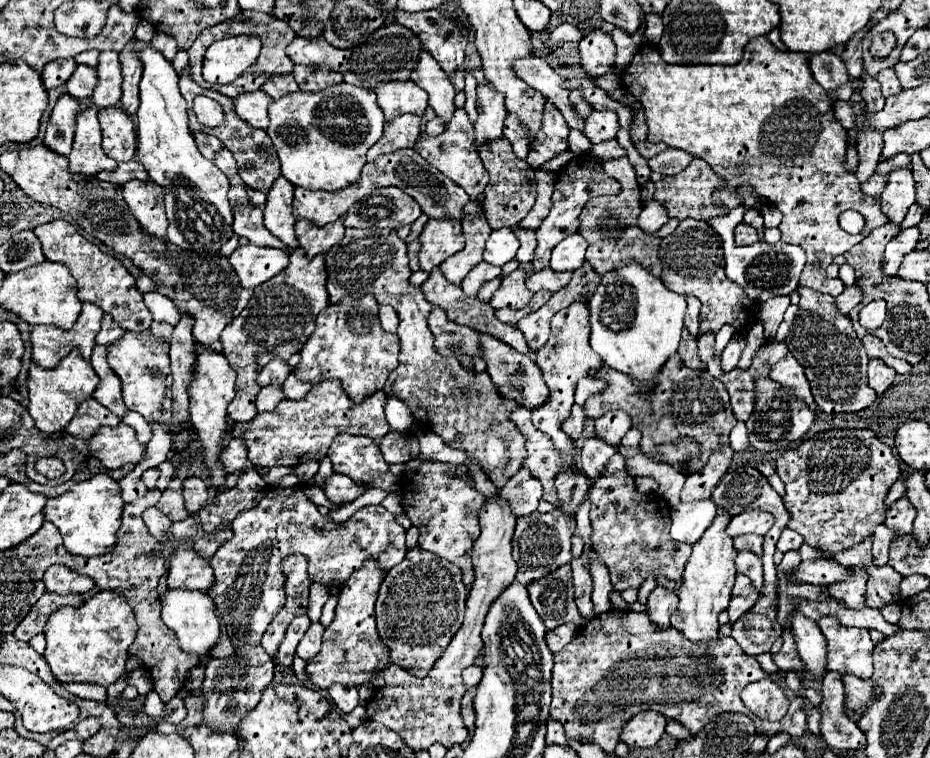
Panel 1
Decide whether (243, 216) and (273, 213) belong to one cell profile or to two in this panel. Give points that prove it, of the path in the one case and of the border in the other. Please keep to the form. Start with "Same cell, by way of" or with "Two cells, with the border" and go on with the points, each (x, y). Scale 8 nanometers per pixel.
Two cells, with the border (262, 206), (263, 222), (266, 229), (293, 250)

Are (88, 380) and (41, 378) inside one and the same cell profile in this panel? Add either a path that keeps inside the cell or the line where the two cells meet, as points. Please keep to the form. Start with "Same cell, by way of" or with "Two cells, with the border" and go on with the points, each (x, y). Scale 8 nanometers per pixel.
Same cell, by way of (65, 381)

